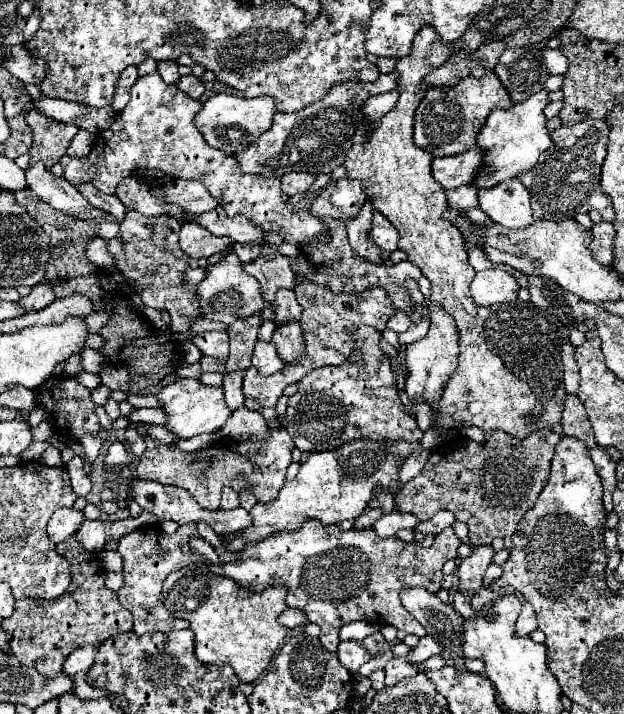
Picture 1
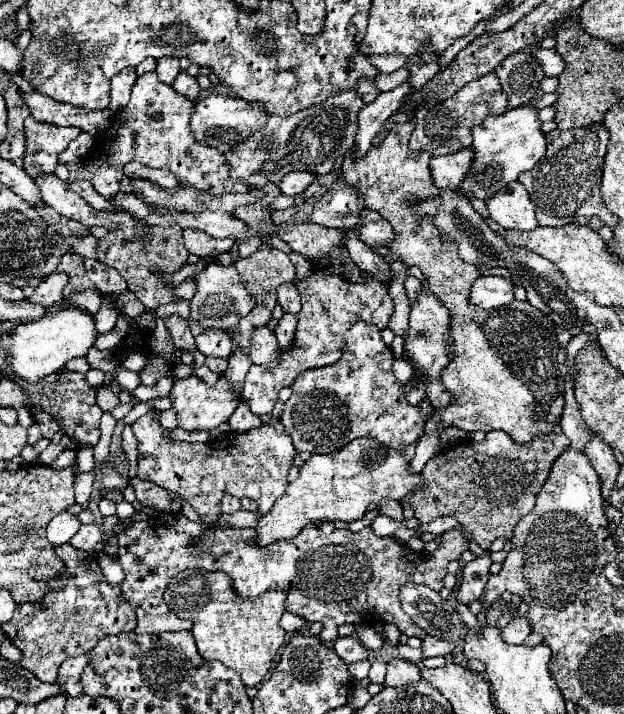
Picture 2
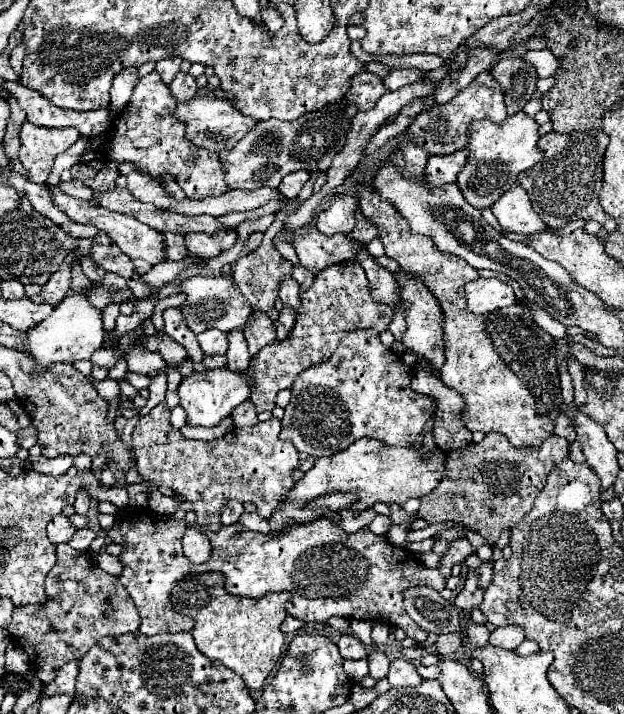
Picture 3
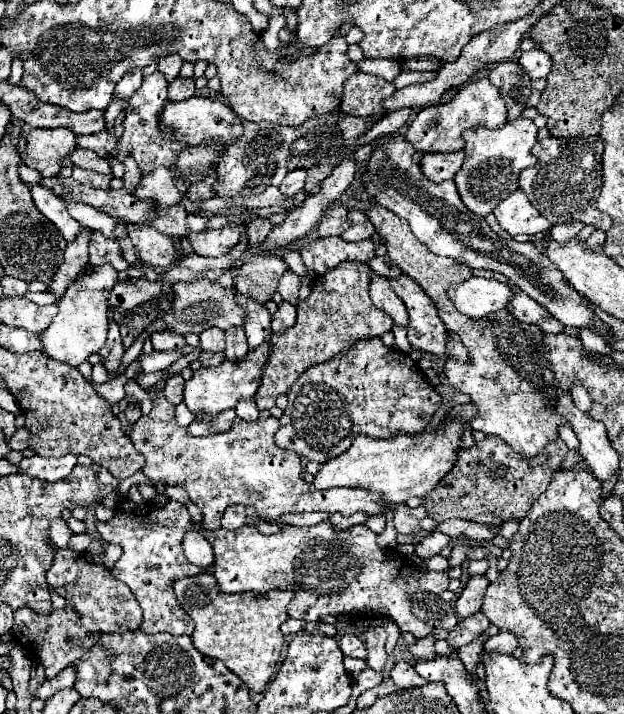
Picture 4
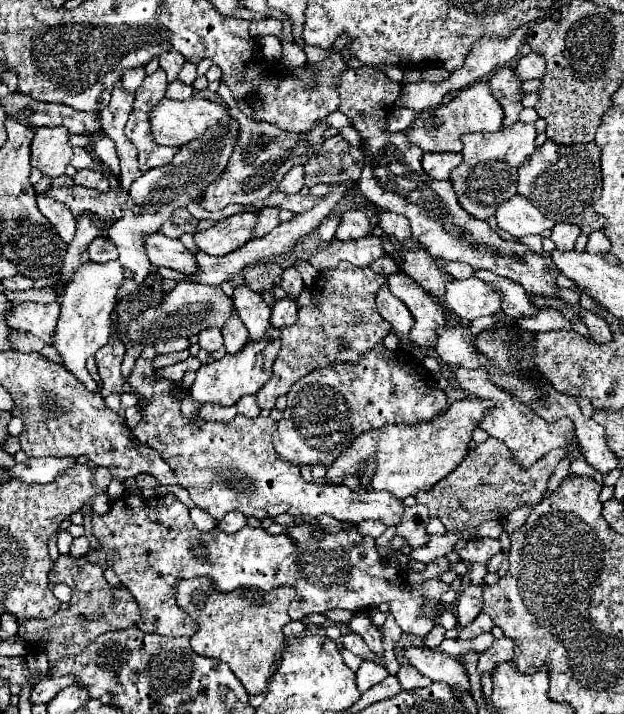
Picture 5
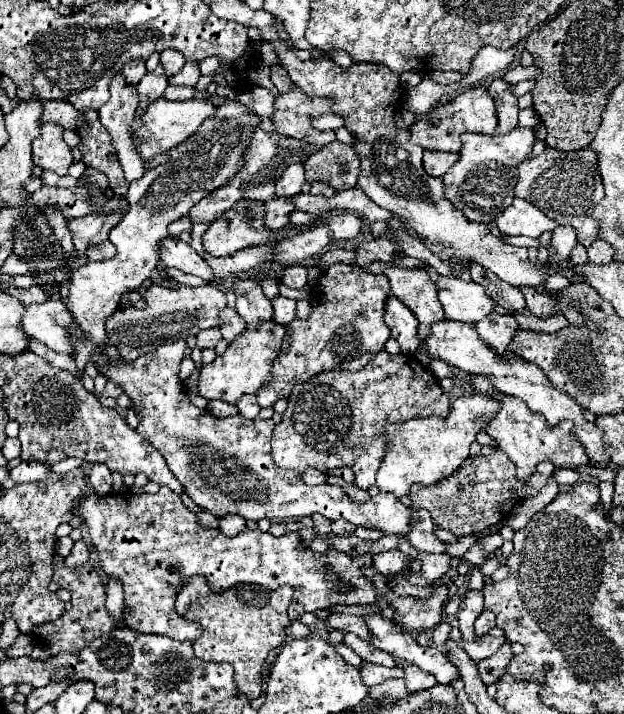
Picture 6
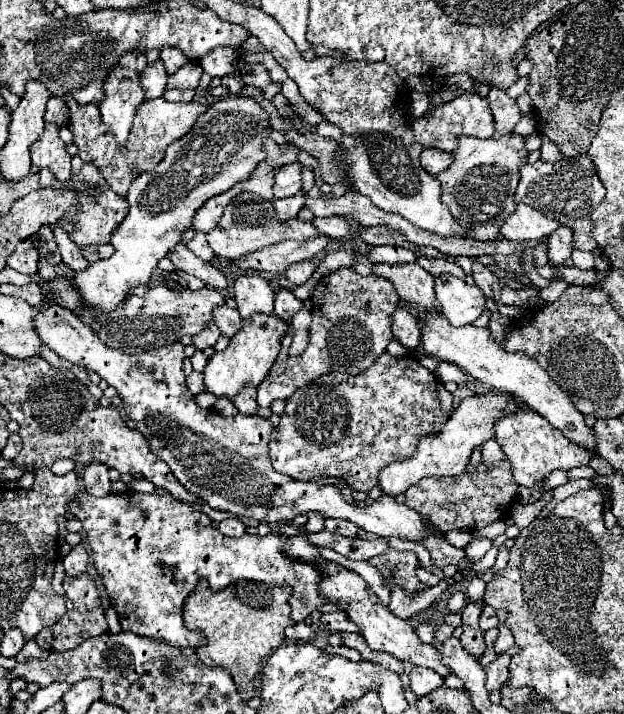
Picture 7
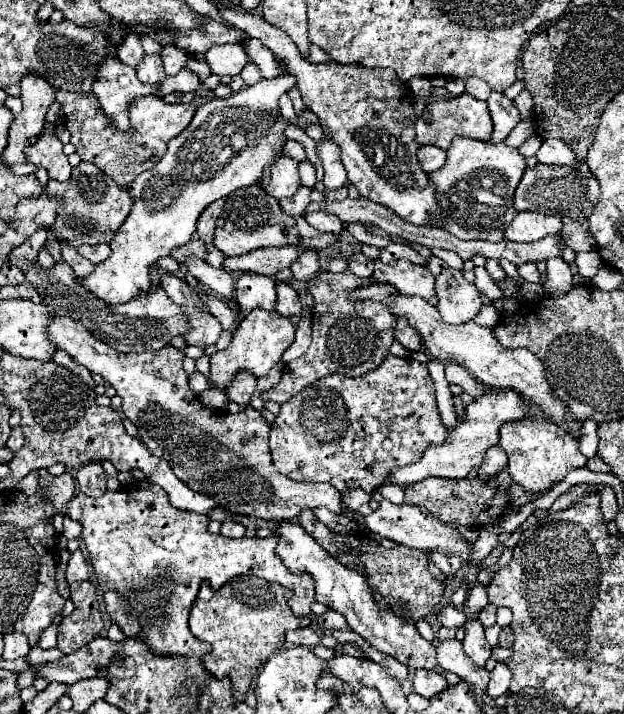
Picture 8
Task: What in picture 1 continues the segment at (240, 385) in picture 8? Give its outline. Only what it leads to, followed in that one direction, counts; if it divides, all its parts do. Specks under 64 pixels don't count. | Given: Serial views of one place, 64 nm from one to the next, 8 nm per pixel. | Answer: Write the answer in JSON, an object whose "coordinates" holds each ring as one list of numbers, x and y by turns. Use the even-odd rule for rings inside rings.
{"coordinates":[[244,406,244,408,238,408,232,412,232,416,228,418,228,422,222,428,222,434,232,440,246,440,250,436,260,436,264,440,264,438,268,438,268,424,260,412,248,410]]}

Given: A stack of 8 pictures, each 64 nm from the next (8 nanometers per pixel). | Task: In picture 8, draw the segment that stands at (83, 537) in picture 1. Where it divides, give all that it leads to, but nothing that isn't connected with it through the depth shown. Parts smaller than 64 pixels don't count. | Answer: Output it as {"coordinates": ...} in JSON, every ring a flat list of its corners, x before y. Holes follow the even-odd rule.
{"coordinates":[[82,550,74,552,70,562,68,562,68,568,66,568,66,580,72,584,72,582,82,582,82,580,88,580,88,566,84,562,84,556,82,556]]}

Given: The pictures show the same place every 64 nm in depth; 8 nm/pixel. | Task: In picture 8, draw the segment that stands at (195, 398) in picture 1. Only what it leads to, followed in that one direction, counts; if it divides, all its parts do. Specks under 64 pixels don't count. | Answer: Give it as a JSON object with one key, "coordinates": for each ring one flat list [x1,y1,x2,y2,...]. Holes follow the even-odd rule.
{"coordinates":[[258,308,256,312,250,312,244,316,244,320,238,324,232,342,228,348,218,350,210,356,210,374,216,388,226,388,232,376,240,370,248,370,254,376,264,376,284,354,284,350,294,342,296,326,290,322,290,318,272,312,264,312]]}

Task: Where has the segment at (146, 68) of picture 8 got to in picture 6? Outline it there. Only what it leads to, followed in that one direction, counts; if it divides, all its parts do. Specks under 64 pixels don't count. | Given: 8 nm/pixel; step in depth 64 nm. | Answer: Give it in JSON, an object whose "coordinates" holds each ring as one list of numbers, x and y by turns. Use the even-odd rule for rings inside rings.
{"coordinates":[[158,66,154,72,146,72,146,74,140,78,140,84,138,84,140,106,138,106,138,110,136,110,136,118,134,118,134,122,132,122,130,134,134,134,134,130,140,126,140,114,148,108,148,104,150,104,152,100,162,98,166,86,168,86,168,78,166,78,162,66]]}

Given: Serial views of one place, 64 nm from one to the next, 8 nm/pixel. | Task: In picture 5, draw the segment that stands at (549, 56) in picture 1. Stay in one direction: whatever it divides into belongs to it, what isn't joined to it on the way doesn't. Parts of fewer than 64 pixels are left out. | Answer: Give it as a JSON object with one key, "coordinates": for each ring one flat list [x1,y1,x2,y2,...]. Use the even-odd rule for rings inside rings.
{"coordinates":[[530,53,523,56,514,68,514,74,518,80,534,80,540,79,546,71,546,62,543,56]]}

